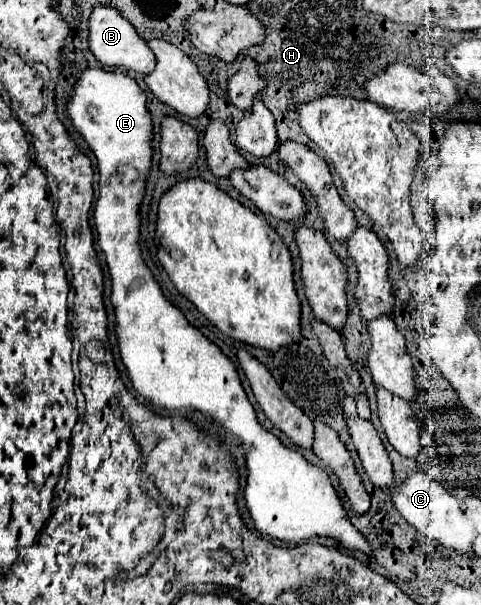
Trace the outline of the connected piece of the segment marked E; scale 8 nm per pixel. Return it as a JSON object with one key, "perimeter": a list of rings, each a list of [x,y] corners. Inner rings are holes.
{"perimeter":[[[87,68],[73,88],[67,116],[99,162],[99,200],[93,216],[99,246],[105,252],[113,282],[111,302],[117,316],[121,360],[133,388],[163,408],[195,408],[241,440],[249,470],[245,502],[261,534],[291,542],[325,536],[335,538],[347,550],[359,550],[371,556],[369,542],[349,522],[329,476],[319,466],[309,464],[299,452],[283,446],[275,434],[257,422],[235,364],[195,330],[179,308],[165,300],[157,280],[151,278],[151,270],[141,258],[139,208],[145,198],[153,158],[153,122],[143,90],[129,74]]]}

